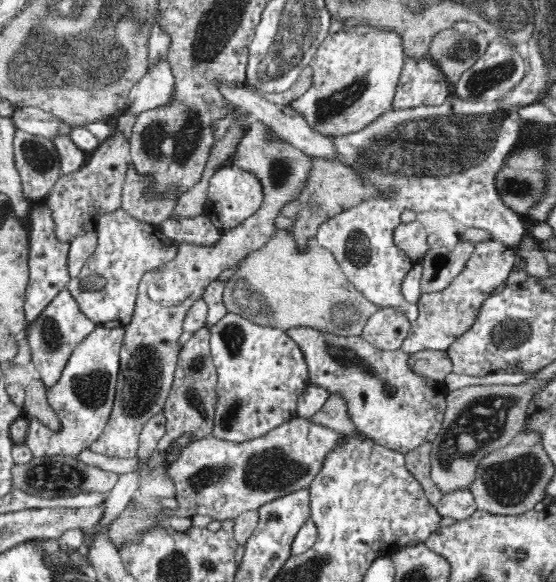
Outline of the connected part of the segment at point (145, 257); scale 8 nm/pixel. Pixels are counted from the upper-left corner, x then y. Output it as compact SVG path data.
M121 207L113 212L105 212L95 224L97 233L97 246L94 254L87 260L83 270L75 278L70 278L66 288L71 296L78 302L83 314L96 324L105 328L119 328L120 325L127 327L135 312L136 296L138 295L138 284L143 275L158 266L170 263L179 254L179 244L167 237L161 228L143 222Z

